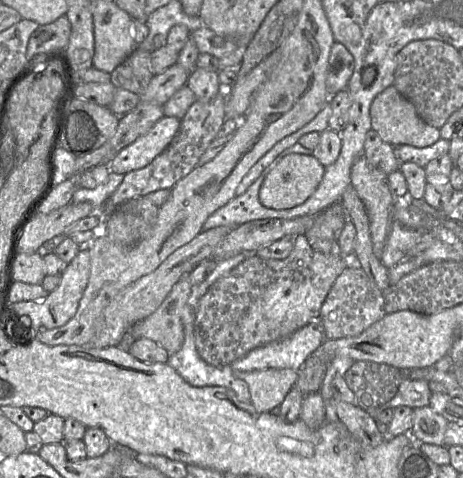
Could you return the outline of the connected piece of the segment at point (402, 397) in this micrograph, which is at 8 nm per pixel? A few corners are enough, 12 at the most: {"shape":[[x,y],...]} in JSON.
{"shape":[[403,378],[397,394],[388,403],[365,411],[379,431],[379,413],[388,408],[428,406],[432,395],[424,380]]}

